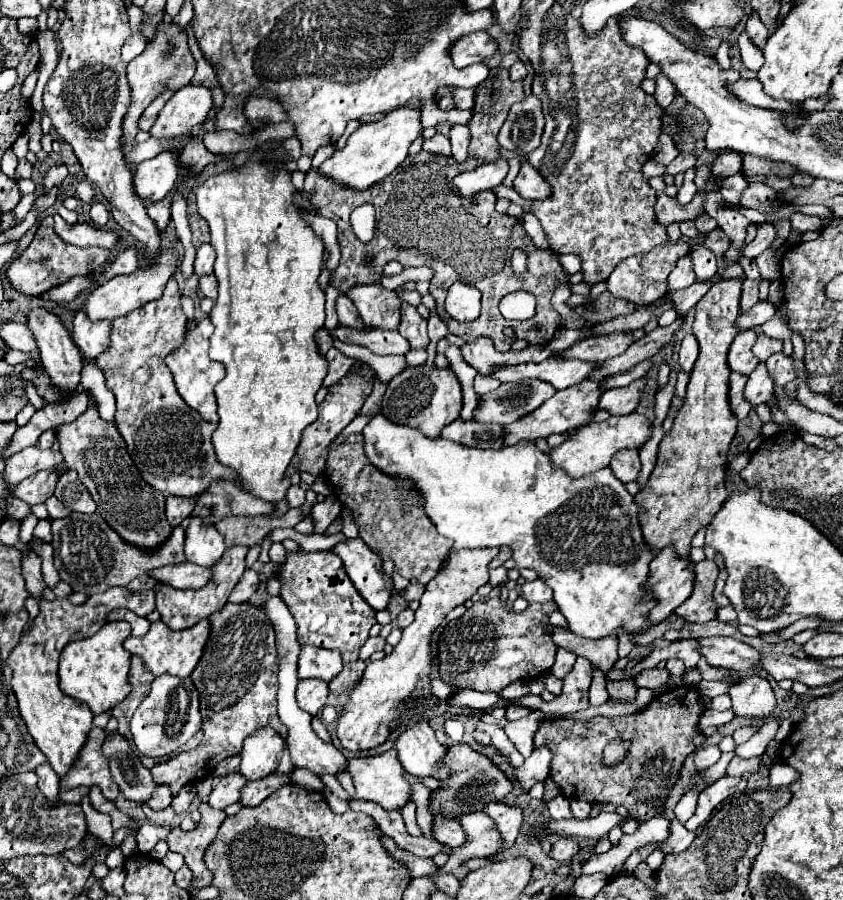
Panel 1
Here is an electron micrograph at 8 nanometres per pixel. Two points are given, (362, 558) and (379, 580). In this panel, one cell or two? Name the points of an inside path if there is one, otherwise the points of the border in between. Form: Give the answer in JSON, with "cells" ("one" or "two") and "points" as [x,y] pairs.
{"cells":"one","points":[[371,570]]}

